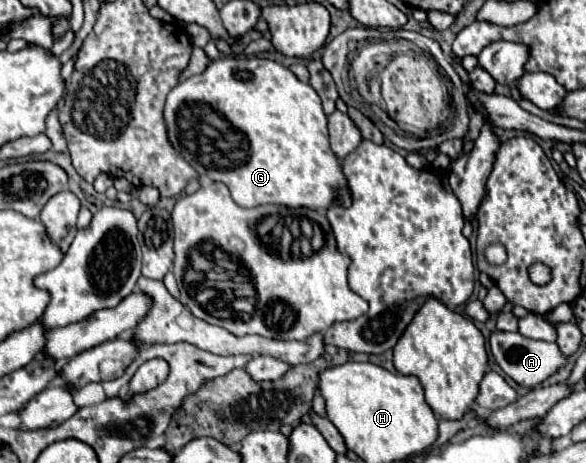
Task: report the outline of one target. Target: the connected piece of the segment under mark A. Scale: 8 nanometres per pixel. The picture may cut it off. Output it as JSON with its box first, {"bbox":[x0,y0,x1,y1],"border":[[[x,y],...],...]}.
{"bbox":[491,331,567,387],"border":[[[493,331],[491,339],[491,353],[495,357],[495,361],[499,363],[499,367],[519,385],[523,387],[537,387],[541,385],[547,377],[551,377],[553,373],[557,373],[561,367],[567,365],[567,357],[561,353],[557,343],[547,343],[547,341],[537,341],[537,339],[529,339],[521,333],[499,333]]]}

